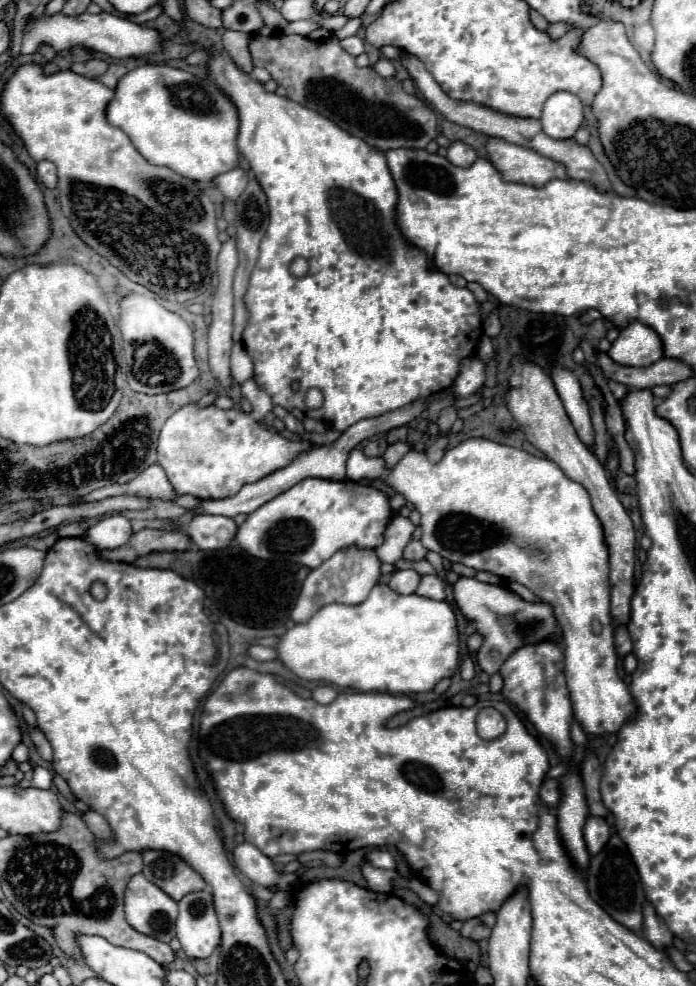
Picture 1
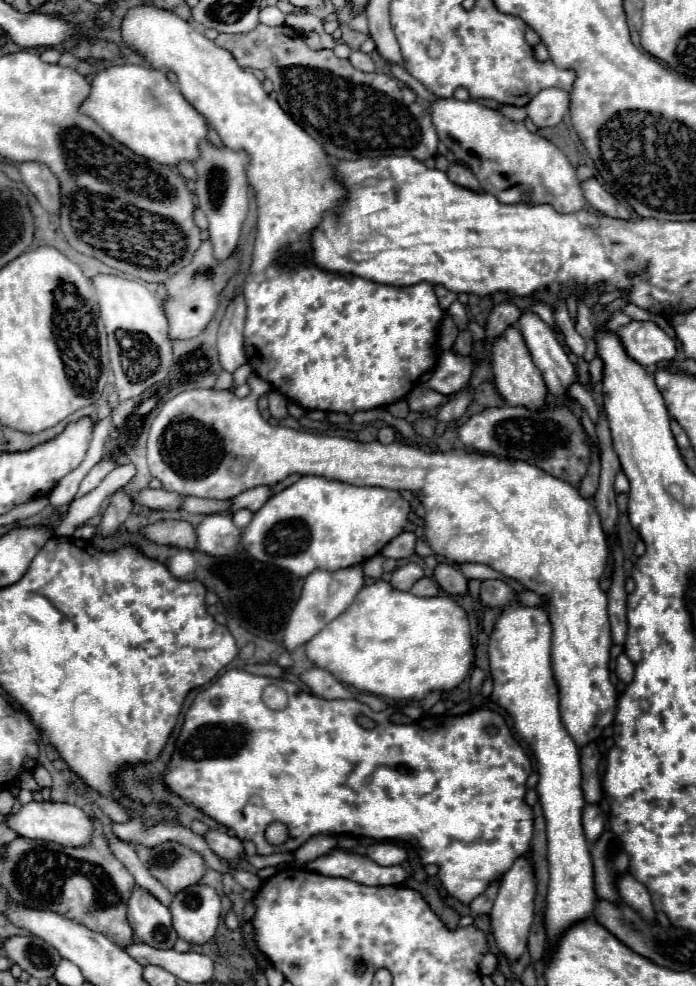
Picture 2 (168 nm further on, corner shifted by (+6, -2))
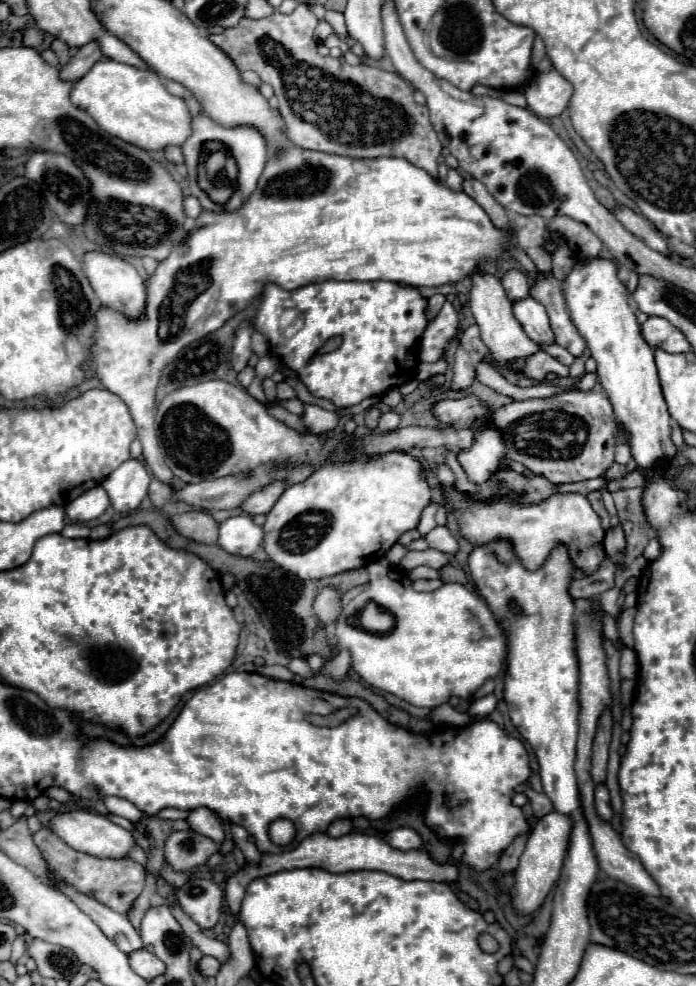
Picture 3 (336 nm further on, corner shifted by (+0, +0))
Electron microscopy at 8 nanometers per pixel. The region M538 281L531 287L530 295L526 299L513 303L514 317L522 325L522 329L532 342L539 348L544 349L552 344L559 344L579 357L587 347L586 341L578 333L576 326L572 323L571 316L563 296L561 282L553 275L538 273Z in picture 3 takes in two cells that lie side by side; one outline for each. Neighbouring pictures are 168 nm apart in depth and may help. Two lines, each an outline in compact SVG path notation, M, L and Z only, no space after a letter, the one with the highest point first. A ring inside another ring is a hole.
M538 273L538 281L531 287L530 295L543 304L554 331L555 344L563 346L579 357L587 347L586 341L572 323L563 296L561 282L553 275Z
M527 296L526 299L513 303L513 311L514 317L522 325L528 338L539 348L544 349L555 344L554 331L550 327L548 313L541 302Z

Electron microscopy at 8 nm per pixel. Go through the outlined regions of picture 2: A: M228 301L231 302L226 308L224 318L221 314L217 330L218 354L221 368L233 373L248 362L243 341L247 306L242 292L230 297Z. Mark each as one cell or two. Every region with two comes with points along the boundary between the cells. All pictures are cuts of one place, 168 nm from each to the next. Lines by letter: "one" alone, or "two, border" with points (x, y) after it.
A: one

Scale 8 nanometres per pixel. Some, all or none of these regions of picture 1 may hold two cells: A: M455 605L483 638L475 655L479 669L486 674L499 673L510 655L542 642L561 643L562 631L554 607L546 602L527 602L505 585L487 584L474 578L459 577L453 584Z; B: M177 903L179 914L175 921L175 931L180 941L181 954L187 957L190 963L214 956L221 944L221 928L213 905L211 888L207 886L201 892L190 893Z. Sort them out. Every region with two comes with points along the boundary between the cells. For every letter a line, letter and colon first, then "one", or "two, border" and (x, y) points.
A: one
B: one

